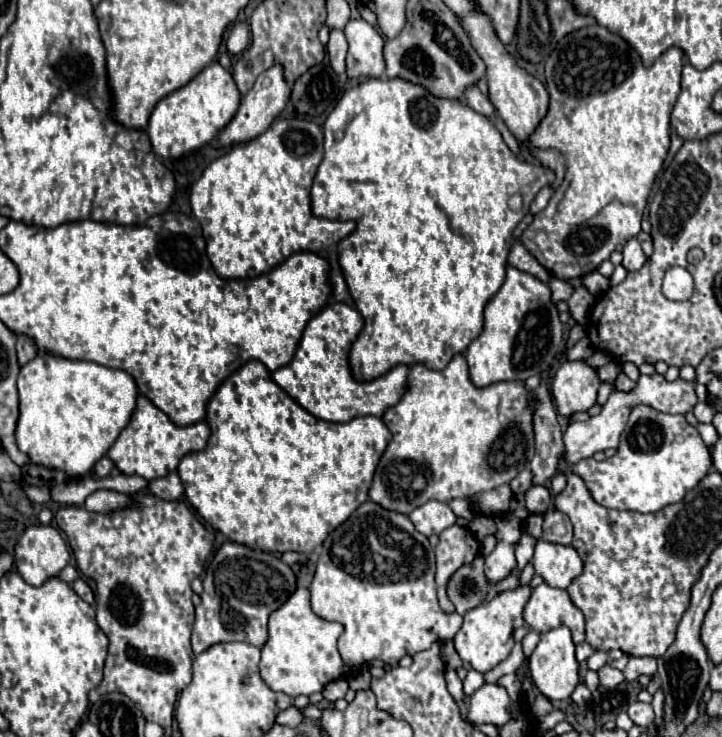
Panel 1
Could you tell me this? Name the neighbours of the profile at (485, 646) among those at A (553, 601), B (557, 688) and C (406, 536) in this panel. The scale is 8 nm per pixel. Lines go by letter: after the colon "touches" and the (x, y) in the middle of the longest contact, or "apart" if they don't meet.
A: touches (524, 607)
B: apart
C: touches (459, 628)

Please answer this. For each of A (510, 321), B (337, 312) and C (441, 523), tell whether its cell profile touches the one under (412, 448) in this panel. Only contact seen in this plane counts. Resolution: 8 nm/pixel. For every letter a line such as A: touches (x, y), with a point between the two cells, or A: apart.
A: touches (487, 384)
B: touches (402, 395)
C: touches (426, 502)

